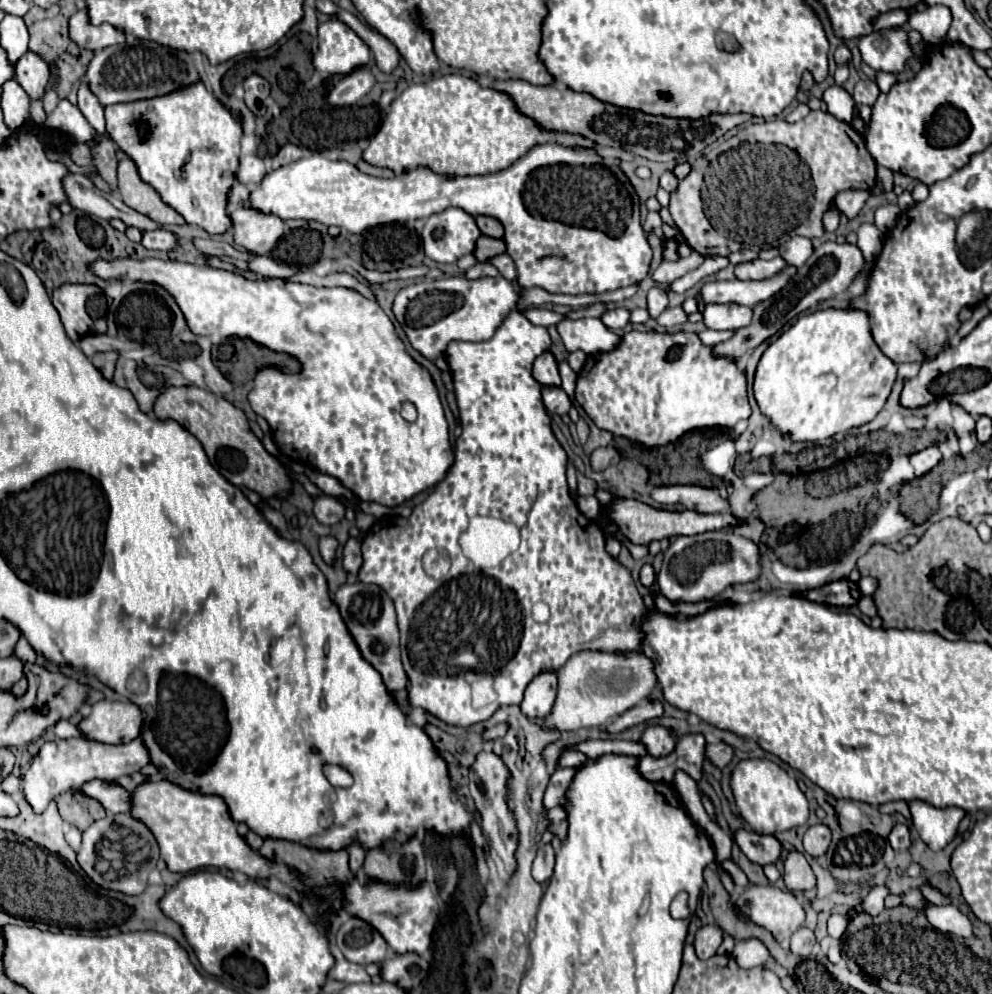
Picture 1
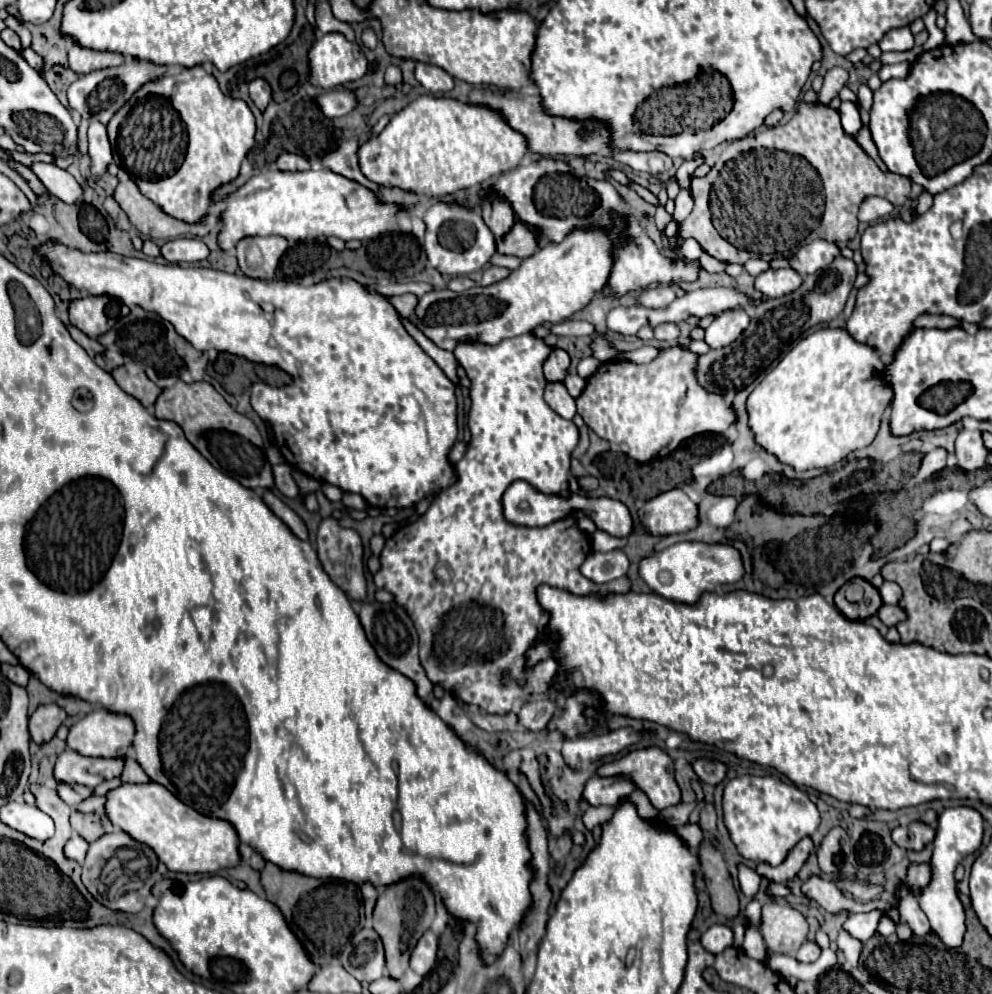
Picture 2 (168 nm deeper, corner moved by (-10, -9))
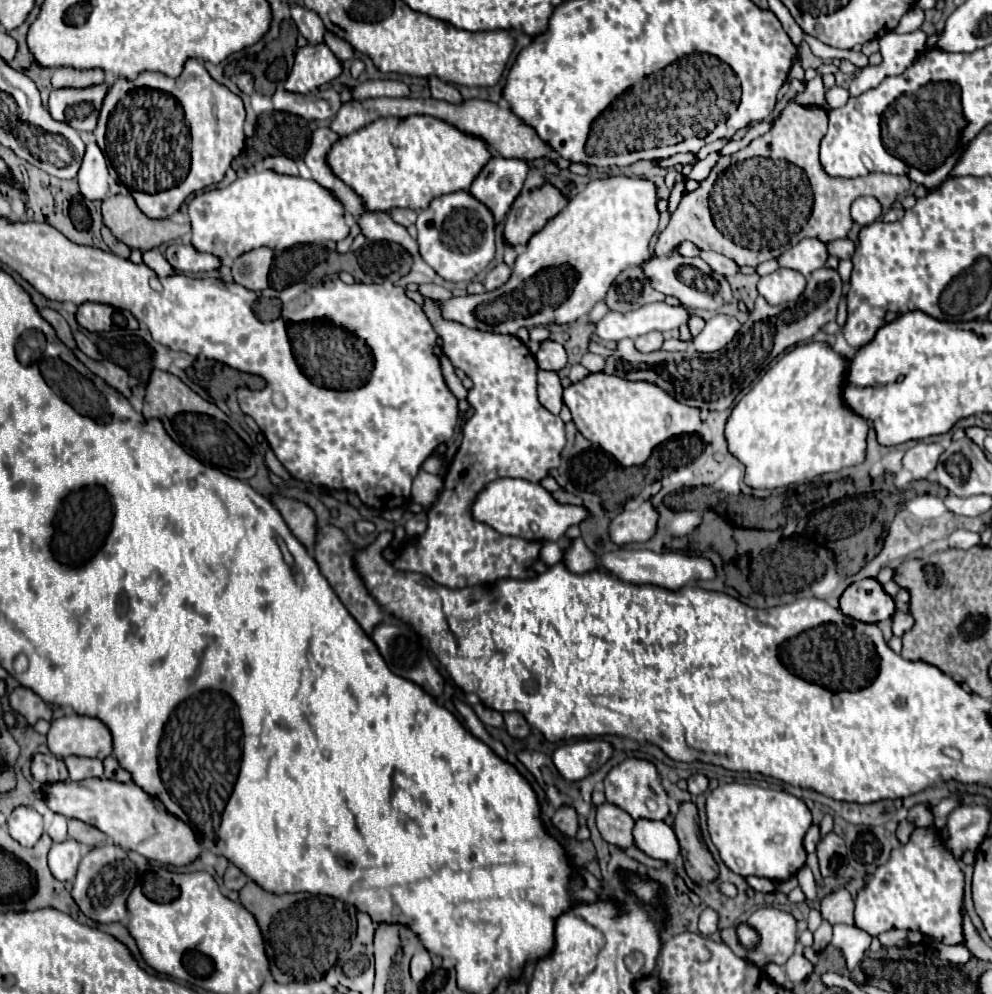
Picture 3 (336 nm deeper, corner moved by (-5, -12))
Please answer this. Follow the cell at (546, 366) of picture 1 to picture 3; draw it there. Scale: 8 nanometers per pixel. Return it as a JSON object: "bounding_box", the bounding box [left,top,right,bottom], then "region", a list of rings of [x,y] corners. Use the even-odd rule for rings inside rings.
{"bounding_box":[534,341,566,371],"region":[[[542,341],[540,351],[534,355],[538,361],[538,367],[544,371],[560,371],[566,365],[566,351],[556,341]]]}

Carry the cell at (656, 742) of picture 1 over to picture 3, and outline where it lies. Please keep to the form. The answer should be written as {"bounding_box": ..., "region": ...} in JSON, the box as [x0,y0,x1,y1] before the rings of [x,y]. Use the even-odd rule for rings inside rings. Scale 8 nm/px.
{"bounding_box":[604,759,670,819],"region":[[[626,759],[620,765],[616,765],[604,779],[604,787],[606,787],[606,799],[608,803],[614,803],[618,807],[622,807],[624,811],[628,811],[634,819],[666,819],[666,815],[670,813],[668,807],[668,795],[660,783],[660,775],[654,767],[654,763],[646,761],[646,759]],[[648,799],[656,801],[656,811],[650,811],[646,801]]]}

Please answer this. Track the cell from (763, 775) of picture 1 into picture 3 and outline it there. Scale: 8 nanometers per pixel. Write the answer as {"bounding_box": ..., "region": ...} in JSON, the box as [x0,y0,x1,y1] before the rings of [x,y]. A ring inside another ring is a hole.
{"bounding_box":[706,783,812,881],"region":[[[726,783],[708,795],[706,817],[708,833],[718,847],[722,861],[742,877],[758,875],[786,881],[806,863],[802,839],[812,825],[812,813],[802,799],[790,793],[744,783]]]}

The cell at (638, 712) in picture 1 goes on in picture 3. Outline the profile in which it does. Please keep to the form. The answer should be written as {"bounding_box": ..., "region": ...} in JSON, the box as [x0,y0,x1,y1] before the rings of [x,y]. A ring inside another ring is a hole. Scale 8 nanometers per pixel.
{"bounding_box":[554,739,614,781],"region":[[[586,739],[560,745],[554,751],[554,765],[560,775],[568,781],[580,781],[586,775],[598,771],[610,757],[614,749],[608,741]]]}

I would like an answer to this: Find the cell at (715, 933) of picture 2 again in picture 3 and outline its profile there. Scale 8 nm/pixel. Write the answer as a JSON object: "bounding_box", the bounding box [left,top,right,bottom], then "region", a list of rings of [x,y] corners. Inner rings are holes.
{"bounding_box":[698,909,718,937],"region":[[[704,909],[702,915],[700,915],[698,927],[700,927],[700,933],[704,937],[710,937],[712,933],[716,933],[718,931],[718,915],[716,915],[716,911],[714,909]]]}

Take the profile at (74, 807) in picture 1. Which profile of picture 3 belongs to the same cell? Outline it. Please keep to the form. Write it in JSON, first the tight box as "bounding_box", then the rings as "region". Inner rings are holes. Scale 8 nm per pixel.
{"bounding_box":[68,819,106,847],"region":[[[68,819],[68,835],[84,847],[96,847],[106,841],[106,835],[102,831],[78,819]]]}

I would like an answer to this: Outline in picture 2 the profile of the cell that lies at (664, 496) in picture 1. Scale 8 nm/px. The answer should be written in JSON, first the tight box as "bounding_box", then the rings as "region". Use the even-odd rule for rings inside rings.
{"bounding_box":[637,490,697,536],"region":[[[667,490],[649,502],[637,512],[643,528],[653,536],[669,536],[693,530],[697,520],[697,504],[681,490]]]}

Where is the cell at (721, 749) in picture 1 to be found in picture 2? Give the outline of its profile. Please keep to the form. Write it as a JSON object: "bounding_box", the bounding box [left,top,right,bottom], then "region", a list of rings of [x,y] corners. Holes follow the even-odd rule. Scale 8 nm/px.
{"bounding_box":[693,760,725,784],"region":[[[697,760],[693,764],[693,770],[695,774],[699,776],[701,782],[705,784],[719,784],[723,778],[725,778],[725,766],[721,762],[711,762],[711,760]]]}

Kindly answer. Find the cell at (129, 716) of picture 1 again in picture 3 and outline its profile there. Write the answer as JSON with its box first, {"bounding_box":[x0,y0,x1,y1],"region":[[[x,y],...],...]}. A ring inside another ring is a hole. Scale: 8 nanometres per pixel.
{"bounding_box":[48,715,112,759],"region":[[[64,715],[52,721],[48,731],[48,749],[52,755],[106,759],[112,753],[112,733],[96,717]]]}

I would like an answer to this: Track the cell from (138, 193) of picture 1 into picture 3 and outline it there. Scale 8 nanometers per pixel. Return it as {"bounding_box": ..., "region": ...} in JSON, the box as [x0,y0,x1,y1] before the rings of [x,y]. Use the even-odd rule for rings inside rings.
{"bounding_box":[102,195,190,251],"region":[[[108,195],[102,201],[102,219],[104,223],[112,229],[114,237],[122,243],[126,243],[130,249],[140,249],[140,251],[148,251],[152,247],[158,247],[162,243],[168,241],[176,241],[178,237],[184,237],[190,233],[188,225],[180,225],[172,219],[150,219],[146,217],[138,205],[134,203],[134,199],[130,199],[130,195]]]}

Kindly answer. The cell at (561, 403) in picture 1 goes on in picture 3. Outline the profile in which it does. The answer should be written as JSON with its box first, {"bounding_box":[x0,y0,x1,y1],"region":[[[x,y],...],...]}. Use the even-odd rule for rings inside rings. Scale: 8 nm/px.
{"bounding_box":[538,370,562,415],"region":[[[538,370],[538,399],[540,403],[554,415],[560,413],[562,409],[562,385],[560,385],[560,379],[558,379],[557,372]]]}

